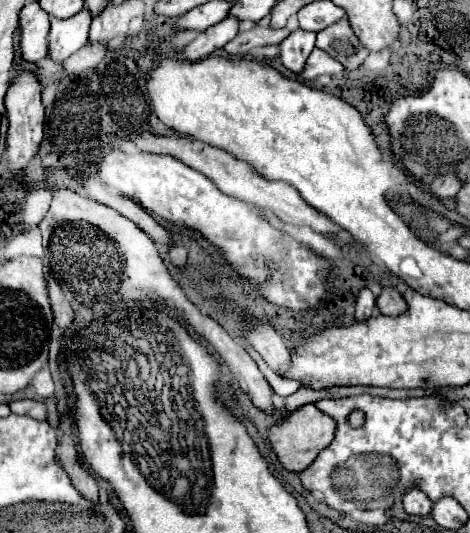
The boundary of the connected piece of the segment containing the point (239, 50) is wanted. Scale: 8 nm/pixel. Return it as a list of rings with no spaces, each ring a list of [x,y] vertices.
[[[252,28],[248,32],[240,32],[236,34],[234,40],[230,40],[224,50],[232,56],[242,56],[246,54],[250,48],[256,46],[268,46],[268,44],[278,44],[278,40],[284,40],[284,36],[288,36],[288,28]]]

